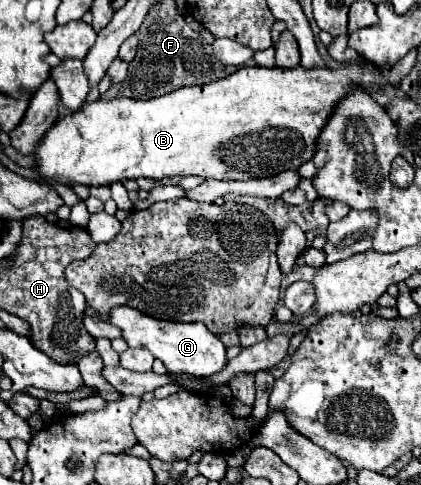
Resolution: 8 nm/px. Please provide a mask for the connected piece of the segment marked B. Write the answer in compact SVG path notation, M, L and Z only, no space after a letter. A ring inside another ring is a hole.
M342 64L338 68L262 68L242 66L234 74L204 84L174 90L152 100L96 100L84 104L72 116L56 122L36 148L36 170L54 182L78 182L84 186L104 186L122 178L200 176L214 180L252 180L276 176L284 170L296 170L314 156L314 140L326 124L326 116L334 112L334 104L346 96L346 88L382 90L376 74L362 70L360 64Z

